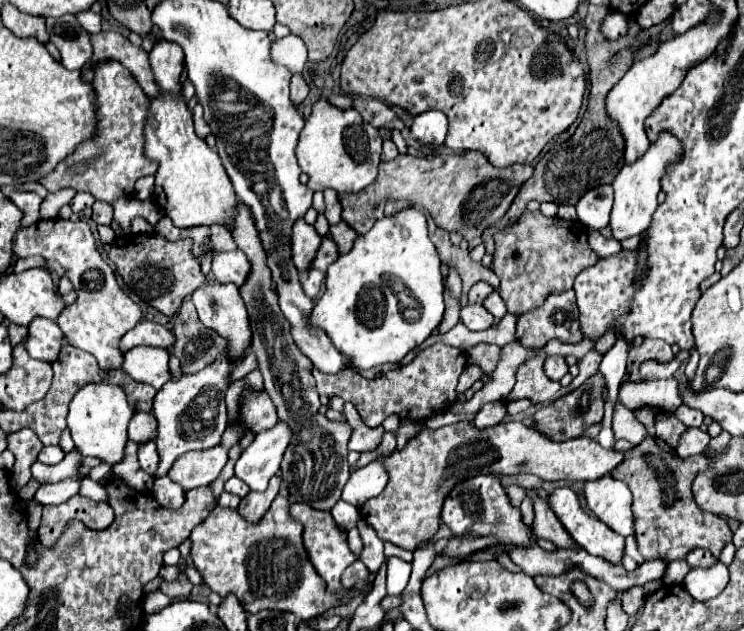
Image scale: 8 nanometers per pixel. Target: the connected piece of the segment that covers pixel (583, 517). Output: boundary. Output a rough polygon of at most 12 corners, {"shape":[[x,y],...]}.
{"shape":[[570,488],[550,506],[572,540],[592,556],[620,564],[624,538],[592,520]]}

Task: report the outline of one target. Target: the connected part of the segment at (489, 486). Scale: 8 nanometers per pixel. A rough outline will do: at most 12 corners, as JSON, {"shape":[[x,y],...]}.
{"shape":[[494,474],[456,484],[442,520],[454,536],[530,544]]}

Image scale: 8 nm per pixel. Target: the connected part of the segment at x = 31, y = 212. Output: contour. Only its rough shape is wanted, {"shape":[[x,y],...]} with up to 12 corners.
{"shape":[[12,190],[8,198],[24,212],[22,226],[40,220],[42,198],[34,192]]}

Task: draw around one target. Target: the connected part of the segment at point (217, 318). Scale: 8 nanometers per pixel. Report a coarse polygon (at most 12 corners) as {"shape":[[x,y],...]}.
{"shape":[[204,284],[192,294],[200,322],[244,360],[252,330],[234,284]]}

